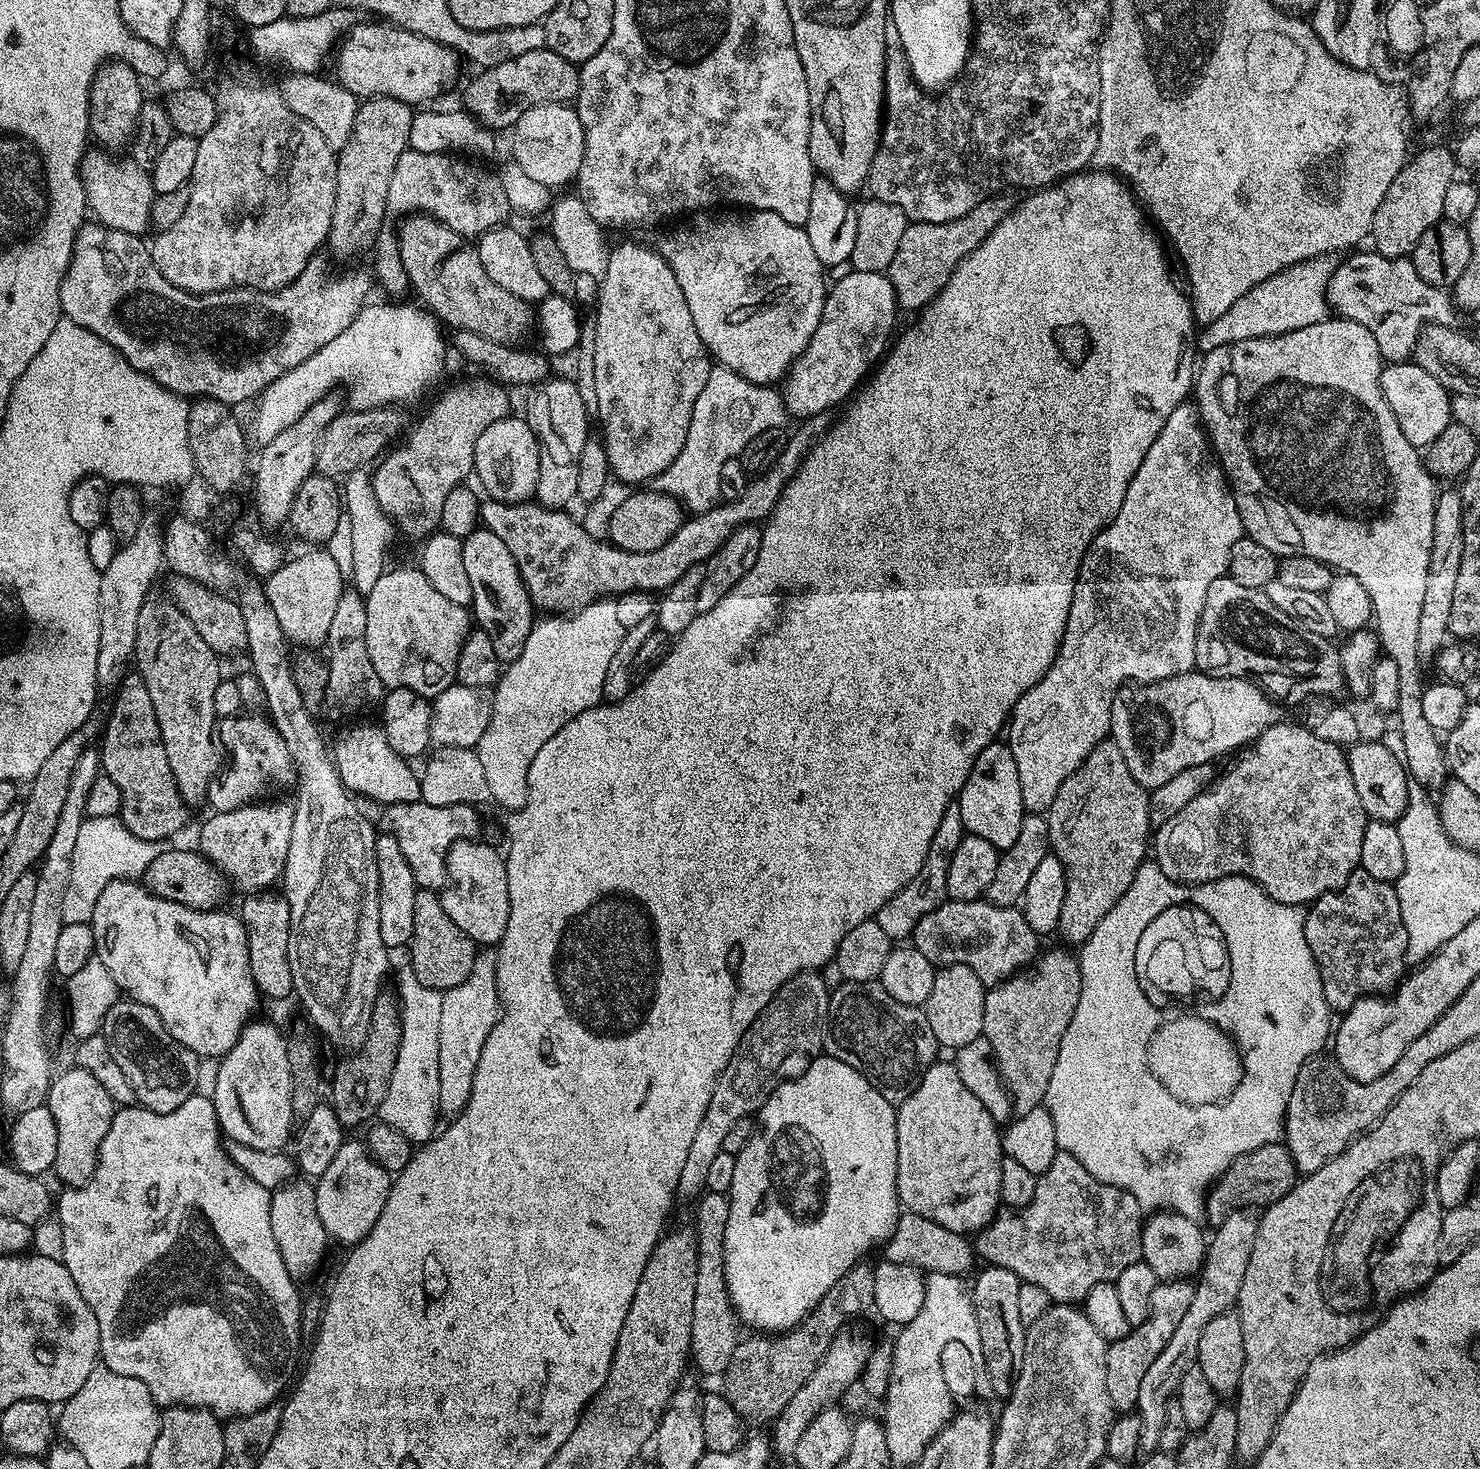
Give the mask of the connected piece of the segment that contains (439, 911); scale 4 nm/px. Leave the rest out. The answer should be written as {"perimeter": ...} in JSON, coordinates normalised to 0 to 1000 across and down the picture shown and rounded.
{"perimeter":[[[292,606],[282,607],[280,611],[280,633],[277,641],[278,645],[278,654],[277,658],[285,668],[285,671],[291,671],[301,676],[303,673],[309,671],[309,668],[314,668],[318,663],[318,658],[320,658],[323,645],[319,642],[318,638],[312,636],[309,630],[301,622],[297,609]]]}

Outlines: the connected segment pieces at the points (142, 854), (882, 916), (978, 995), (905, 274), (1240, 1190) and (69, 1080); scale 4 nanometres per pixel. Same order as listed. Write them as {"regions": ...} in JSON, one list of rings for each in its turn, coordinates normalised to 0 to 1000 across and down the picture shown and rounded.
{"regions":[[[[75,555],[69,557],[66,560],[58,560],[54,563],[53,574],[50,576],[49,582],[49,601],[47,602],[47,619],[49,622],[51,624],[57,624],[59,626],[61,627],[64,617],[66,614],[66,609],[69,609],[69,606],[72,606],[72,603],[74,603],[74,600],[97,597],[99,590],[101,590],[101,587],[104,587],[104,584],[107,584],[107,581],[109,581],[111,578],[111,575],[109,572],[97,572],[88,568],[88,565],[85,565],[85,562],[79,556]]],[[[644,546],[642,549],[639,549],[636,554],[636,560],[634,560],[634,565],[628,573],[626,587],[623,587],[623,592],[620,592],[620,595],[618,595],[618,598],[615,598],[615,600],[612,600],[612,603],[609,603],[609,606],[607,606],[607,609],[604,609],[604,611],[601,611],[601,614],[599,614],[599,617],[596,617],[596,619],[593,619],[591,622],[591,626],[593,628],[593,630],[599,633],[599,636],[603,641],[613,641],[616,638],[618,630],[623,625],[626,625],[628,619],[636,617],[641,612],[639,595],[642,590],[642,584],[645,584],[645,579],[647,579],[647,573],[650,573],[652,568],[649,548]]],[[[639,656],[633,661],[628,679],[624,683],[624,690],[631,701],[631,707],[636,714],[645,715],[658,709],[665,704],[664,690],[665,690],[665,677],[666,671],[658,660],[652,656]]],[[[680,132],[668,134],[654,146],[638,152],[620,152],[616,150],[603,178],[599,184],[600,191],[604,195],[605,206],[609,212],[622,212],[638,196],[644,184],[670,159],[672,155],[682,146],[685,141]]],[[[867,778],[850,780],[850,783],[845,783],[836,788],[816,809],[814,818],[816,833],[825,833],[830,825],[836,824],[853,824],[868,814],[876,803],[876,792]]],[[[47,726],[41,733],[39,732],[34,736],[31,749],[34,757],[39,765],[39,790],[36,794],[36,800],[41,803],[41,807],[52,809],[59,805],[64,799],[66,786],[69,780],[69,775],[72,775],[72,769],[74,769],[77,752],[74,745],[64,735],[64,731],[51,726]]]]}

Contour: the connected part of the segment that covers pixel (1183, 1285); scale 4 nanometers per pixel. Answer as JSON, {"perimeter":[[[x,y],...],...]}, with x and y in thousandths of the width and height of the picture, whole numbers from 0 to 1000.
{"perimeter":[[[803,870],[782,873],[778,882],[778,891],[774,900],[767,902],[757,912],[752,912],[748,916],[747,943],[755,962],[759,963],[767,959],[772,937],[774,936],[774,933],[777,933],[780,924],[785,922],[788,914],[791,914],[791,911],[793,909],[793,905],[796,905],[796,900],[799,900],[799,894],[801,894],[804,886],[807,886],[807,877],[807,873]]]}

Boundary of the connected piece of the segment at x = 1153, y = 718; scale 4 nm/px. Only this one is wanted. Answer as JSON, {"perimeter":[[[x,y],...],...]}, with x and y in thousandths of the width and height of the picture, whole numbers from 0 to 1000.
{"perimeter":[[[806,456],[788,463],[756,468],[751,479],[750,501],[758,511],[765,529],[778,538],[791,532],[799,524],[819,520],[834,509],[845,507],[858,494],[868,489],[867,483],[845,463],[815,460]]]}

